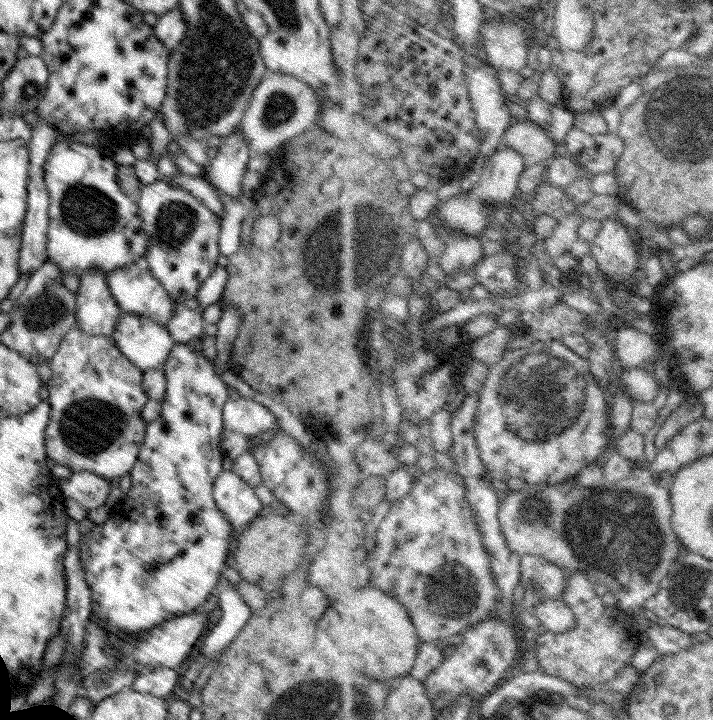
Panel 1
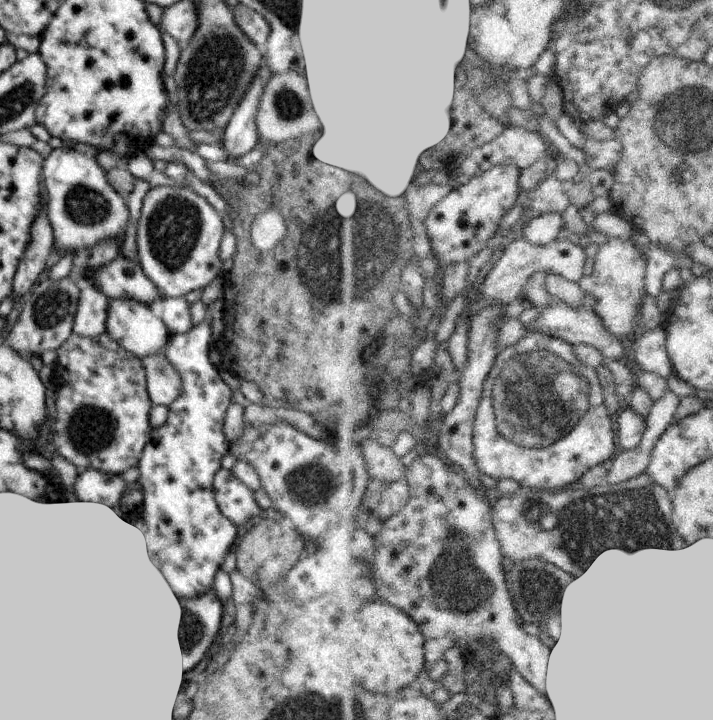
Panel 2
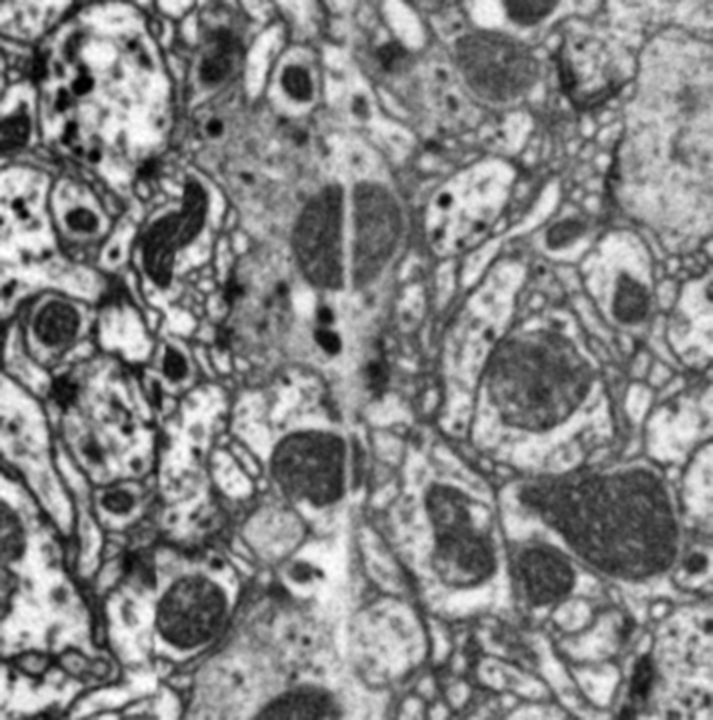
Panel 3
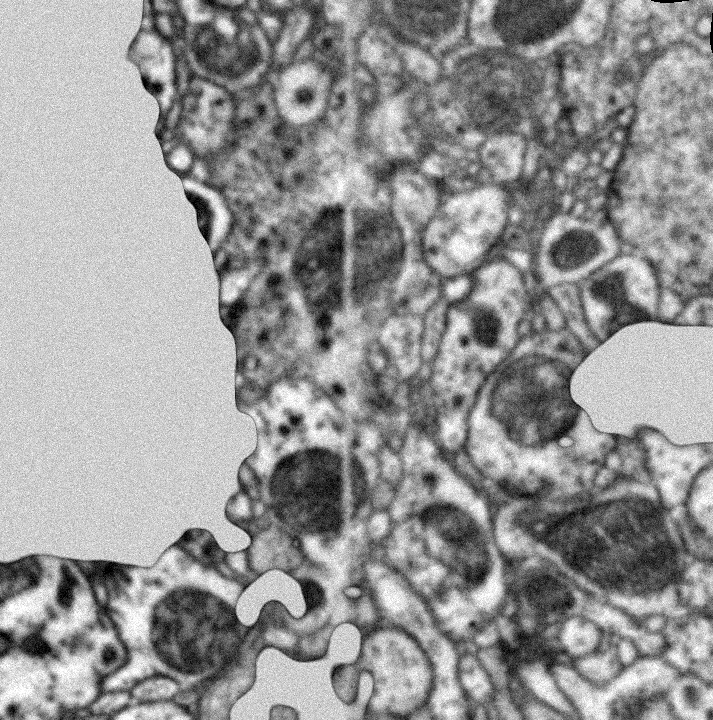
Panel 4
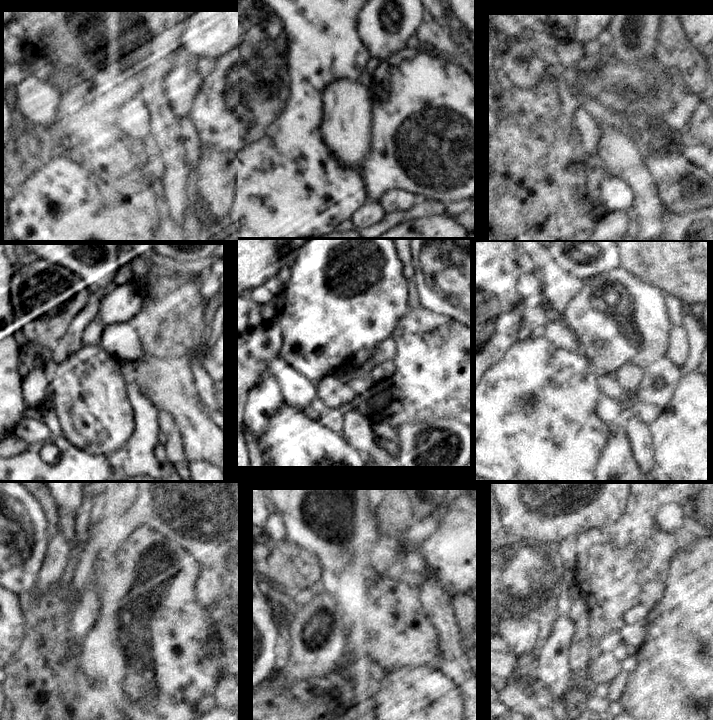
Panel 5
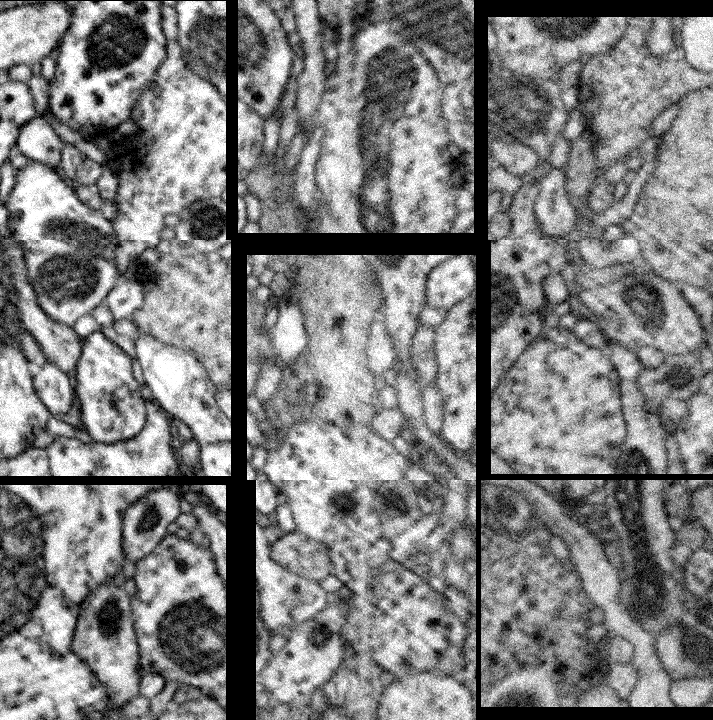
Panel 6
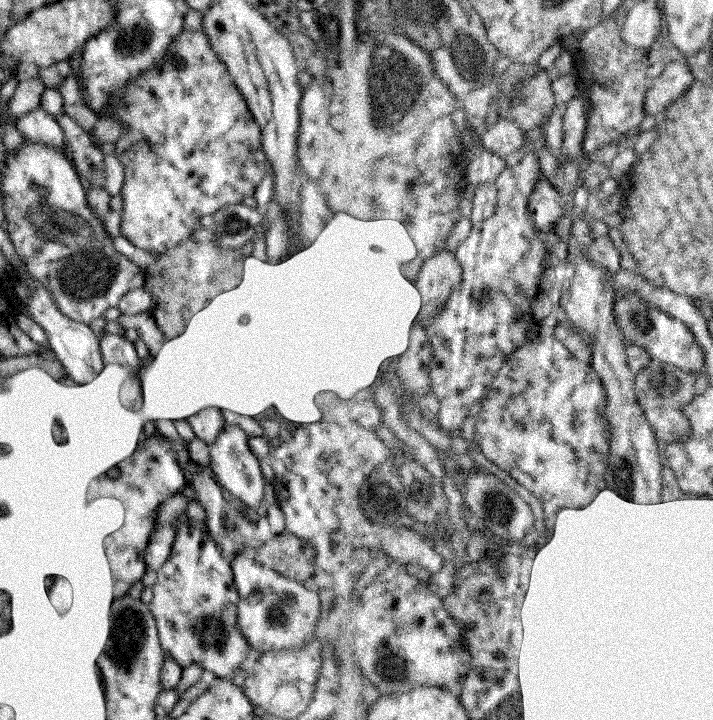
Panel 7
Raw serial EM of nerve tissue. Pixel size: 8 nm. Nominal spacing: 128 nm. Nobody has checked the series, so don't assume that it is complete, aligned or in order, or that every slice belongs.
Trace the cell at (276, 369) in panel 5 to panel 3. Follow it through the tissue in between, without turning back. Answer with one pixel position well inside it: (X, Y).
(78, 215)

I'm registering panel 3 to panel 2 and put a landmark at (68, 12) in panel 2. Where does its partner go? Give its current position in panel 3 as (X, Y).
(67, 31)

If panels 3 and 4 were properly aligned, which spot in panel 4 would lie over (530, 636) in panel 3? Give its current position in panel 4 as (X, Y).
(529, 655)

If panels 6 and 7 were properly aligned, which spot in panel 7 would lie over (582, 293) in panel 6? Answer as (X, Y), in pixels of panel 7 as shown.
(567, 299)

